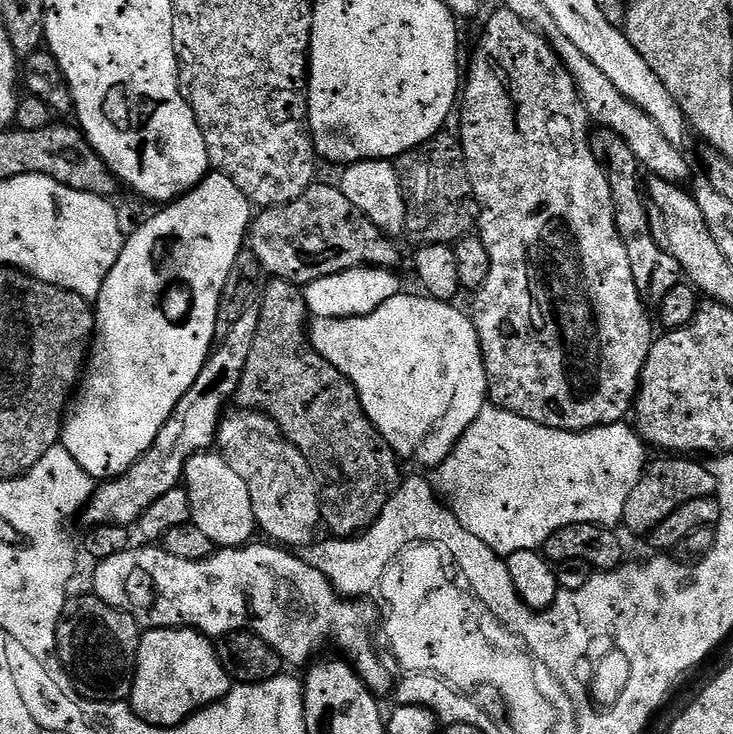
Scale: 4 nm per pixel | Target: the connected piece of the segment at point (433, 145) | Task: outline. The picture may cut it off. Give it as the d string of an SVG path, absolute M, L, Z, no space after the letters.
M441 134L430 138L425 144L419 144L413 152L399 157L395 161L394 167L400 175L400 189L404 192L406 202L404 230L407 239L413 240L413 245L447 244L452 246L477 227L480 218L480 204L476 201L476 195L470 186L468 168L464 165L464 151L455 135Z

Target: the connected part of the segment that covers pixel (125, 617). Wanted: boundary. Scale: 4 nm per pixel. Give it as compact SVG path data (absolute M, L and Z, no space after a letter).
M94 594L87 595L80 596L77 600L76 597L69 599L64 605L56 631L56 655L60 657L60 668L65 672L63 675L67 683L76 688L81 701L97 700L100 704L112 706L117 702L127 701L132 695L132 679L136 677L136 659L142 628L130 614L110 607Z

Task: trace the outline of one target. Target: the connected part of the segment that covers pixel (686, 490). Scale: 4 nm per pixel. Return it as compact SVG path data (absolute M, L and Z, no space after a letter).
M660 458L653 459L645 467L642 478L638 478L638 486L626 498L626 510L622 521L636 536L647 537L658 526L658 522L670 518L678 506L686 506L686 502L694 502L694 498L716 496L716 479L707 463L699 464L696 458Z

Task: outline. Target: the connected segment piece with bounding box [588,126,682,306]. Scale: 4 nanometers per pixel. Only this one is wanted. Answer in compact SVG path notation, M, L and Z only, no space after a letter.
M593 127L588 145L610 182L618 234L622 238L622 246L626 246L626 255L630 257L630 270L634 270L634 286L638 286L638 294L645 305L659 306L662 298L666 298L666 294L670 294L670 290L674 290L674 286L682 282L682 273L678 262L674 262L672 255L658 243L657 233L656 236L652 233L652 224L648 221L650 208L642 191L642 180L640 184L640 163L634 158L634 150L630 150L626 141L609 128Z

